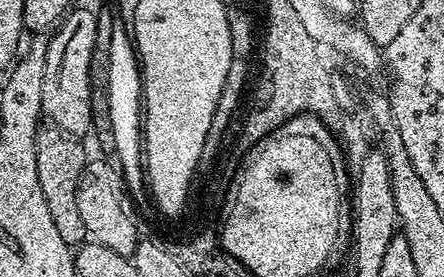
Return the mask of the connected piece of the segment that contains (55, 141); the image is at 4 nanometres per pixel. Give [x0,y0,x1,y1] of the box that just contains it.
[36,126,89,246]

